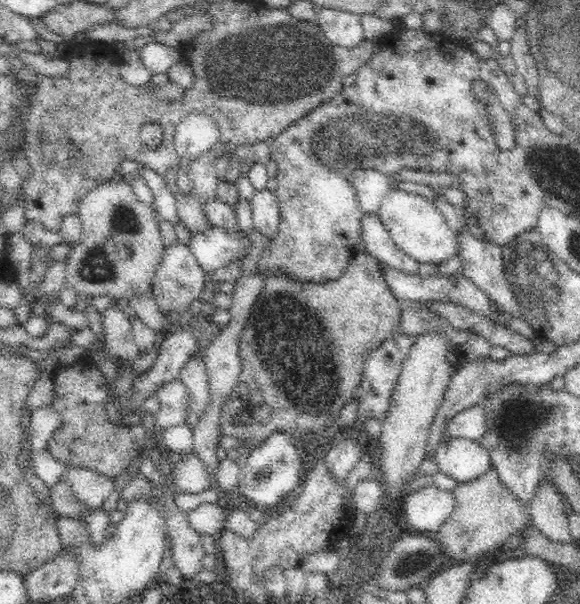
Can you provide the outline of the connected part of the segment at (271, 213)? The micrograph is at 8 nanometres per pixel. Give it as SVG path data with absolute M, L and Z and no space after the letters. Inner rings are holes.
M264 189L255 192L255 196L250 203L254 228L261 230L265 236L273 240L277 236L279 224L281 224L280 199L275 193Z

